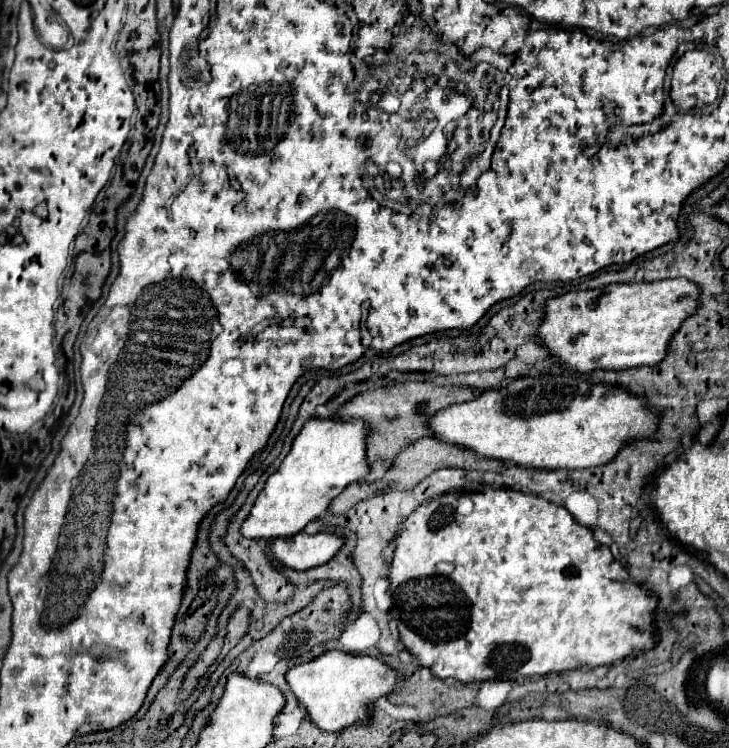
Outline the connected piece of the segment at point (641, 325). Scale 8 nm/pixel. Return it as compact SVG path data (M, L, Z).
M686 278L610 284L598 290L566 292L546 300L544 318L536 332L548 356L562 368L576 372L592 370L628 370L636 366L658 364L672 334L682 320L696 310L698 286Z

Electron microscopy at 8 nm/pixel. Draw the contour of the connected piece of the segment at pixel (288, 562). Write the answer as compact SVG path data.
M300 532L288 538L276 538L270 544L272 556L282 568L290 570L310 570L328 562L342 546L342 538L328 532L318 532L314 536Z

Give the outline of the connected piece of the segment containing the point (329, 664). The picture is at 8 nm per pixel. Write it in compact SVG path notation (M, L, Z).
M326 650L310 662L296 664L286 672L286 682L294 692L298 704L304 708L306 716L320 730L336 732L342 730L368 714L368 706L374 698L388 696L400 674L388 668L384 662L364 656L364 654L346 654L340 650Z

